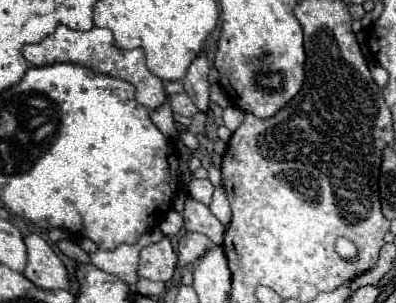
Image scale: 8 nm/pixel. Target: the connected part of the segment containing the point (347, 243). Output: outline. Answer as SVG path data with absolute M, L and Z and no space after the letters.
M337 238L335 250L337 250L337 254L341 258L345 258L349 262L355 262L357 260L357 248L355 248L355 244L349 238Z

